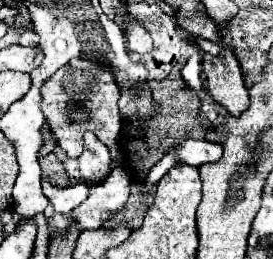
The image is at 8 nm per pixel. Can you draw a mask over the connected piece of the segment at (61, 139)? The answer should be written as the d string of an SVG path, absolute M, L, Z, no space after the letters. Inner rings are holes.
M75 60L63 68L59 68L49 80L41 86L41 108L45 114L45 120L57 140L57 146L67 154L67 158L79 158L83 152L83 134L93 132L101 142L109 142L109 148L119 148L119 134L121 134L121 118L117 110L119 100L119 86L113 80L113 74L99 64L93 64L89 60ZM69 102L81 102L83 108L91 112L91 118L69 122L67 120L67 104Z

